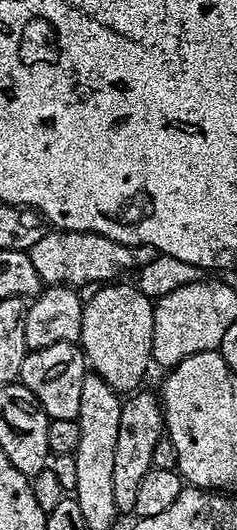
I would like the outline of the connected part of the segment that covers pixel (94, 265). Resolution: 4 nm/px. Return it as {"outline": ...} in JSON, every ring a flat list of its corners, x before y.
{"outline":[[47,230,29,250,32,265,36,273,40,273,43,284,65,285,75,289,83,289,89,283,106,285,111,281,121,280,126,274,137,273,148,261,159,255,156,249,148,245,124,245,120,241,112,241,106,235,88,233,87,231]]}

